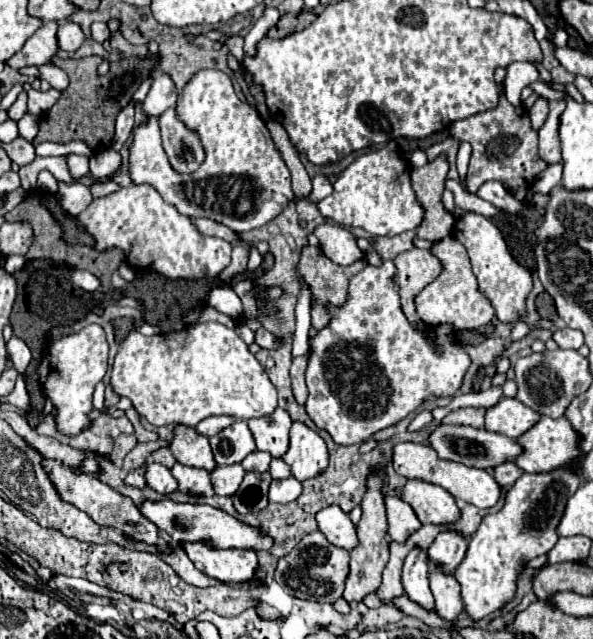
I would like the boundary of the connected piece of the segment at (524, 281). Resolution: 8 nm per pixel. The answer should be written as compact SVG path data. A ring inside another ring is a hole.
M464 213L462 217L456 219L452 237L458 239L466 247L466 251L472 259L474 275L478 277L480 291L494 305L498 319L504 323L514 323L520 317L524 317L526 315L524 301L526 301L528 293L532 291L532 275L512 259L500 229L490 219L478 215L478 213Z

